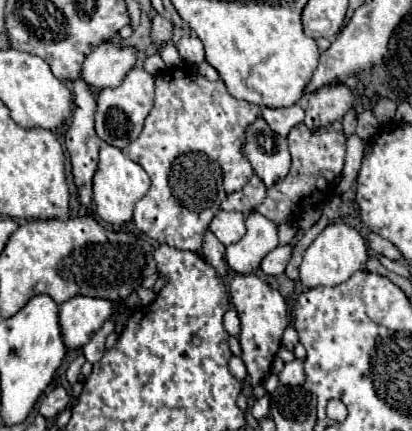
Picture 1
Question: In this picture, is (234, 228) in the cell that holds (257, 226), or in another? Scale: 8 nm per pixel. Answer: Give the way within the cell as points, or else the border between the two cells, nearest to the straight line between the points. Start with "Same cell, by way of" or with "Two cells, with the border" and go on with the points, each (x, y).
Two cells, with the border (225, 247), (229, 246), (230, 244), (235, 244), (236, 242), (239, 242), (246, 235), (246, 216)

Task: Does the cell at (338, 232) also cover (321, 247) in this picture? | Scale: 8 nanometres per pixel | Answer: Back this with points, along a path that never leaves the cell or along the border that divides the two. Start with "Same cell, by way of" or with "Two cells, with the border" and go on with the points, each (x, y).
Same cell, by way of (325, 239)

